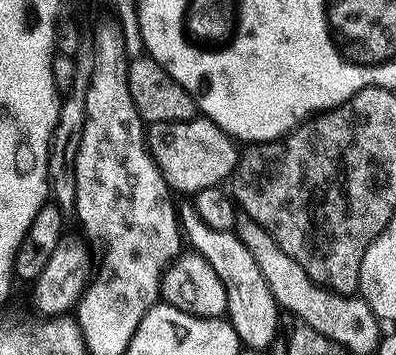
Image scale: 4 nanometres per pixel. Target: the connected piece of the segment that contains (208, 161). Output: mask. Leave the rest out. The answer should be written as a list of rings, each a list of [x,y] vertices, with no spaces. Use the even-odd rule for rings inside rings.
[[[196,116],[187,122],[152,122],[145,141],[172,191],[184,190],[187,196],[194,196],[201,188],[226,183],[234,175],[239,155],[236,143],[205,117]]]

